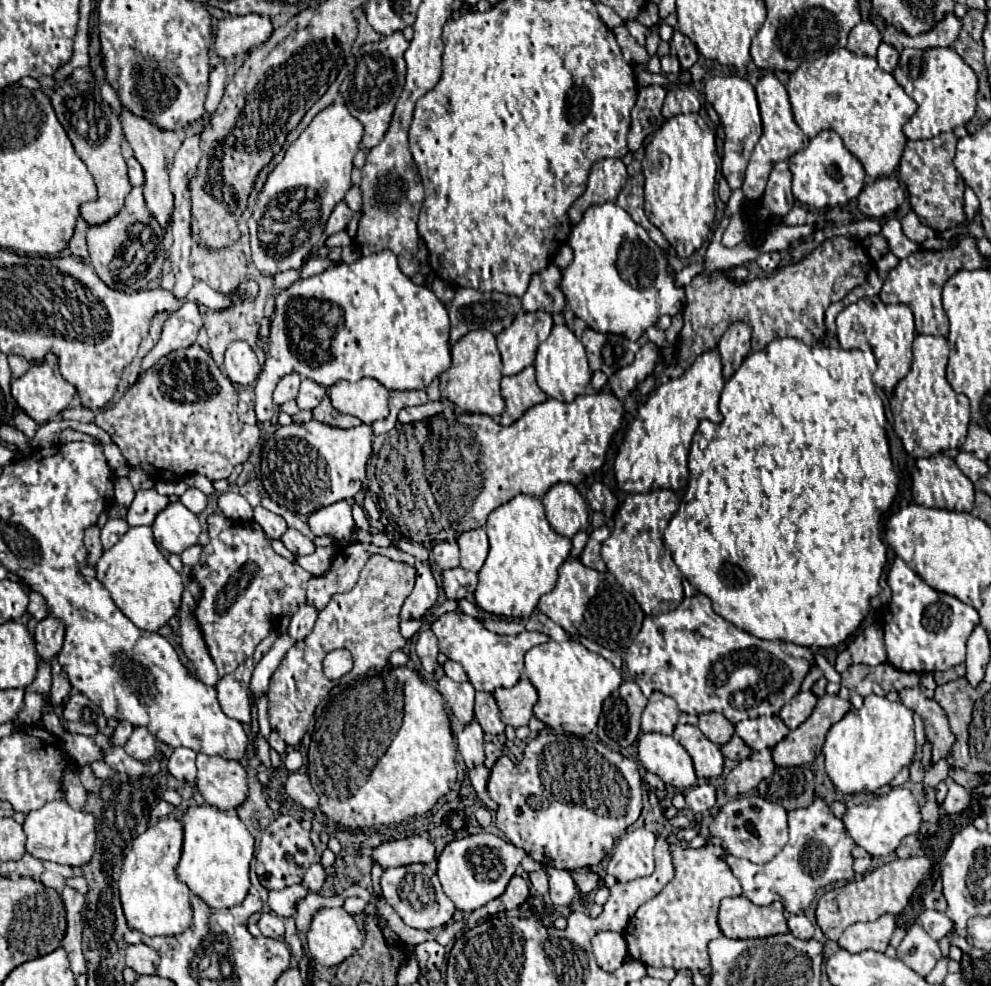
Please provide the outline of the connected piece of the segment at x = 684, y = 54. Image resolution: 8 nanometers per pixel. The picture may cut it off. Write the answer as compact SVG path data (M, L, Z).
M674 30L672 44L674 44L676 52L678 52L678 60L680 60L682 70L688 70L692 64L696 64L698 50L696 50L696 46L684 34L680 34L680 30Z

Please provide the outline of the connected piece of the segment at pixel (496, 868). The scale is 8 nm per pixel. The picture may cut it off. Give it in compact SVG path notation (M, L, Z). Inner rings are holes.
M480 832L452 840L444 846L442 854L438 856L438 878L444 894L456 904L456 908L462 912L472 912L498 898L506 890L506 884L514 876L522 858L524 852L518 850L512 842L496 834Z

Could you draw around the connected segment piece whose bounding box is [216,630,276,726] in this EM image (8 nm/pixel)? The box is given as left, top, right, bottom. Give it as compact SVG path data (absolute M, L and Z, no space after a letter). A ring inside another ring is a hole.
M272 630L272 634L256 646L254 656L250 656L246 662L242 662L234 670L234 674L226 674L216 682L218 700L220 700L224 714L242 722L244 726L250 726L250 722L252 722L250 700L248 700L248 686L250 686L252 670L260 662L260 658L270 650L274 640L276 640L276 630Z

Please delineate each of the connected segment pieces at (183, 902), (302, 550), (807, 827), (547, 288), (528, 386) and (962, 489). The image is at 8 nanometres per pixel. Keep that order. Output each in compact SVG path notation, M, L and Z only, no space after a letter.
M162 818L140 834L124 858L118 892L130 928L146 936L174 936L190 928L190 890L176 876L182 852L182 824L176 818Z
M288 528L286 534L282 534L282 544L292 552L292 554L312 554L314 552L314 544L310 538L306 538L304 534L300 534L294 528Z
M814 796L814 802L804 810L788 812L788 826L790 826L790 840L784 850L770 860L768 864L752 864L750 860L722 856L734 876L742 884L742 894L758 904L766 906L774 900L782 902L784 908L792 914L798 914L810 906L818 888L824 888L838 880L852 880L854 878L854 858L852 848L856 846L850 834L846 834L846 826L840 818L830 812L830 806L822 796Z
M550 264L540 274L534 274L526 294L522 296L522 308L526 312L536 312L536 310L562 312L566 298L560 290L560 280L562 280L562 270L554 264Z
M528 366L514 376L504 376L500 382L500 388L502 388L502 398L506 400L506 410L500 416L500 424L504 424L504 426L510 426L528 408L532 408L548 398L536 384L534 366Z
M934 454L930 458L922 458L916 462L916 474L912 482L912 496L916 504L928 508L944 508L956 512L970 512L974 506L974 486L972 482L958 470L956 462L944 454Z

